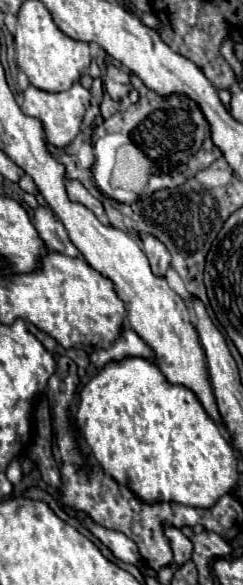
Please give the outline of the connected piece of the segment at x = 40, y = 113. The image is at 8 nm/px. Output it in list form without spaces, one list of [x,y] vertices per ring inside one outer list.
[[[75,82],[71,86],[71,90],[67,92],[43,92],[35,86],[29,86],[25,90],[25,100],[23,100],[23,106],[21,110],[31,116],[31,118],[37,118],[41,124],[43,124],[43,132],[45,132],[45,138],[49,144],[57,146],[57,148],[65,148],[73,142],[73,138],[79,134],[81,130],[81,124],[83,124],[83,116],[89,108],[89,100],[91,100],[91,94],[89,90],[85,90],[79,82]]]

